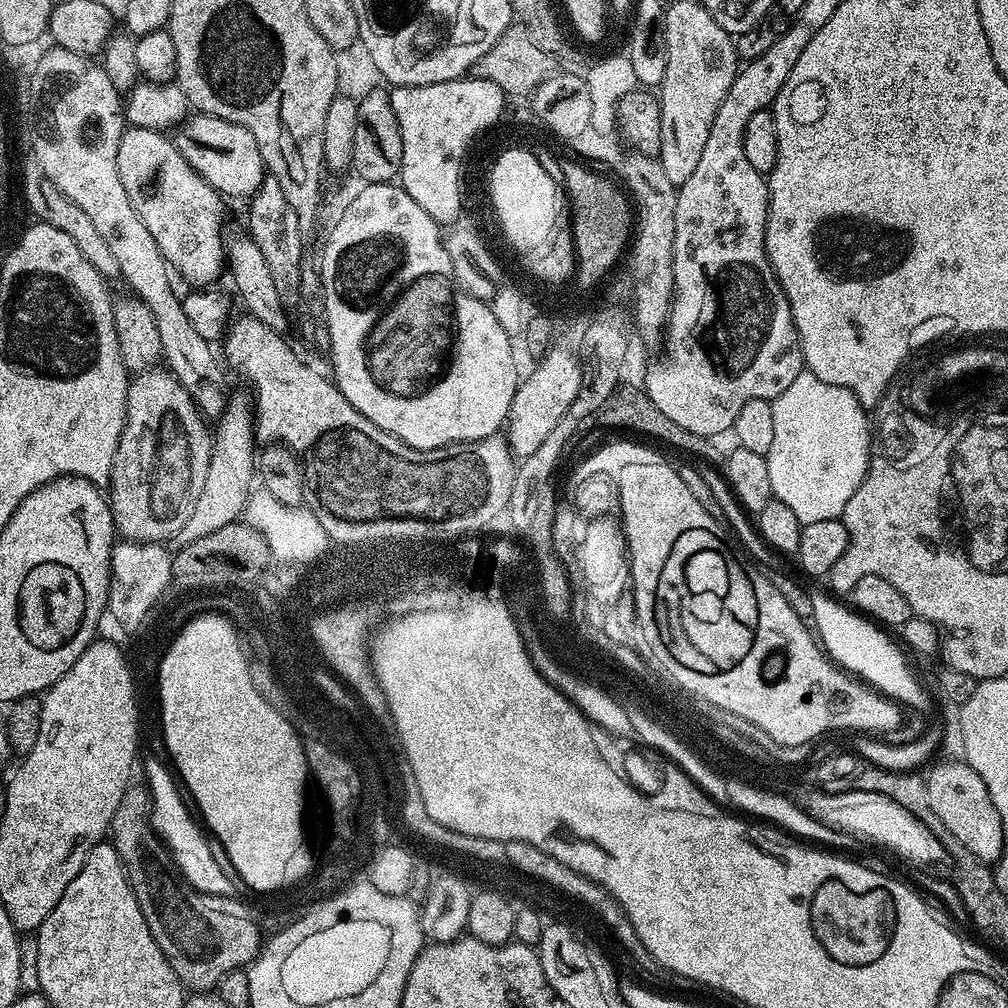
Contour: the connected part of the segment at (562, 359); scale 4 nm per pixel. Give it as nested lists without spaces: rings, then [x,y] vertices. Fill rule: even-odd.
[[[553,346],[546,355],[539,357],[536,369],[528,377],[519,381],[514,402],[508,411],[506,439],[508,448],[517,461],[525,460],[542,442],[546,442],[550,430],[562,422],[562,414],[574,402],[582,383],[582,364],[572,352]]]

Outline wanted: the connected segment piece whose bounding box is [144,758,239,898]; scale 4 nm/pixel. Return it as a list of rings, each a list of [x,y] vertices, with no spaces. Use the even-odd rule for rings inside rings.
[[[150,758],[145,762],[144,772],[147,780],[145,781],[146,787],[152,798],[152,828],[172,853],[172,858],[176,867],[183,874],[184,880],[200,893],[214,894],[220,897],[237,897],[239,893],[237,893],[238,890],[234,884],[236,883],[235,879],[228,876],[224,872],[223,865],[217,862],[214,850],[210,848],[210,844],[206,840],[207,835],[202,828],[201,830],[198,828],[182,800],[184,796],[173,773],[170,770],[169,773],[167,768],[156,758]]]

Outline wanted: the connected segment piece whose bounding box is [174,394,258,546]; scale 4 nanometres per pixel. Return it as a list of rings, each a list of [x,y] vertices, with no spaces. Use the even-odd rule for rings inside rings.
[[[229,395],[228,404],[215,424],[206,483],[202,486],[202,494],[198,494],[198,502],[194,502],[194,511],[190,513],[190,518],[186,518],[186,526],[182,526],[174,537],[175,543],[180,546],[198,542],[198,538],[206,538],[206,534],[214,534],[214,530],[222,530],[222,526],[237,523],[250,499],[248,487],[252,480],[254,484],[254,473],[258,468],[258,441],[251,395]]]

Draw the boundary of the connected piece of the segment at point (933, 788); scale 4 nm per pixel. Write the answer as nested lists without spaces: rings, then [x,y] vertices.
[[[963,759],[944,760],[926,772],[928,785],[926,794],[930,794],[930,806],[938,819],[974,854],[985,862],[995,862],[1006,851],[1006,834],[1002,830],[1002,818],[998,818],[998,810],[990,798],[990,790],[986,790],[986,782]]]

